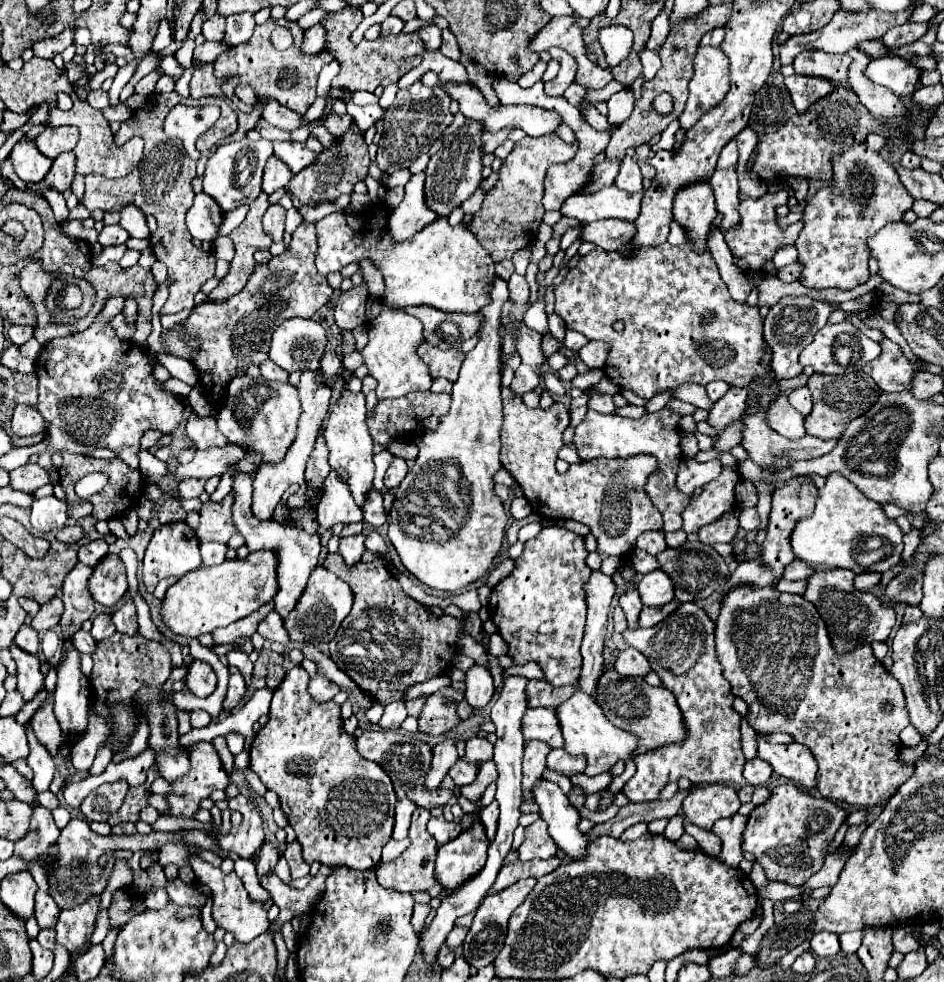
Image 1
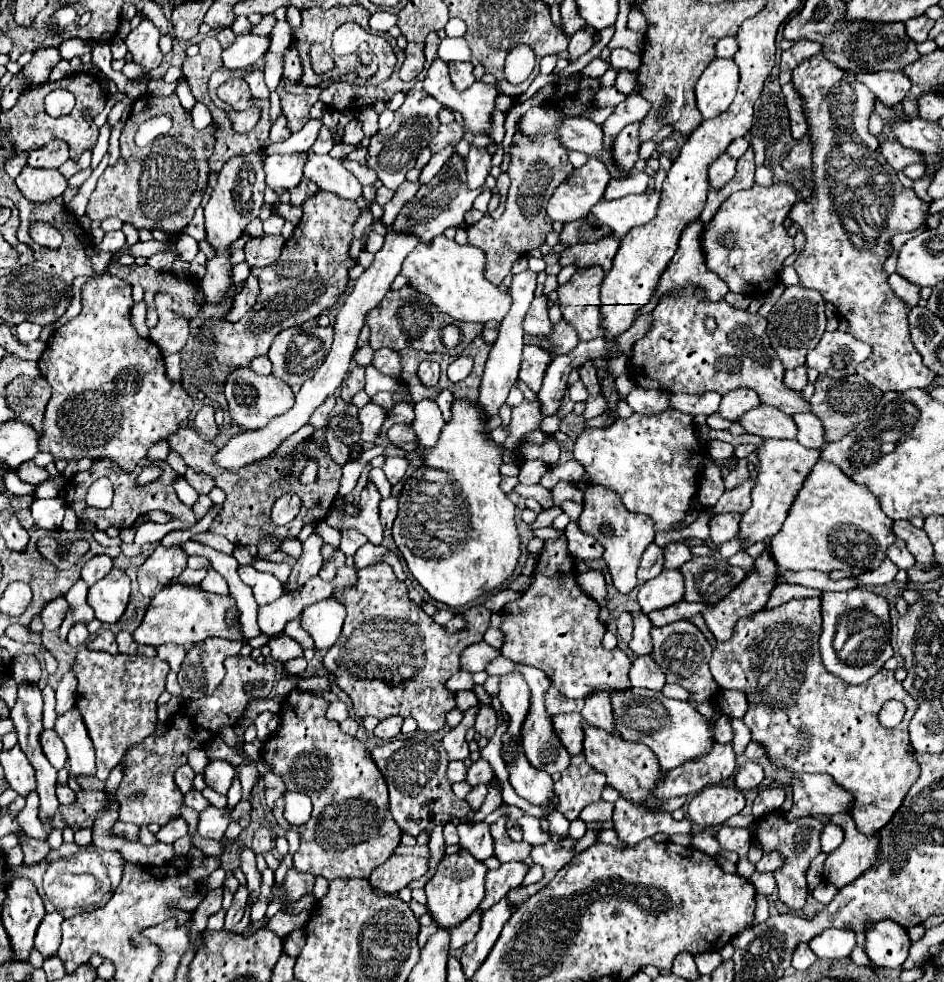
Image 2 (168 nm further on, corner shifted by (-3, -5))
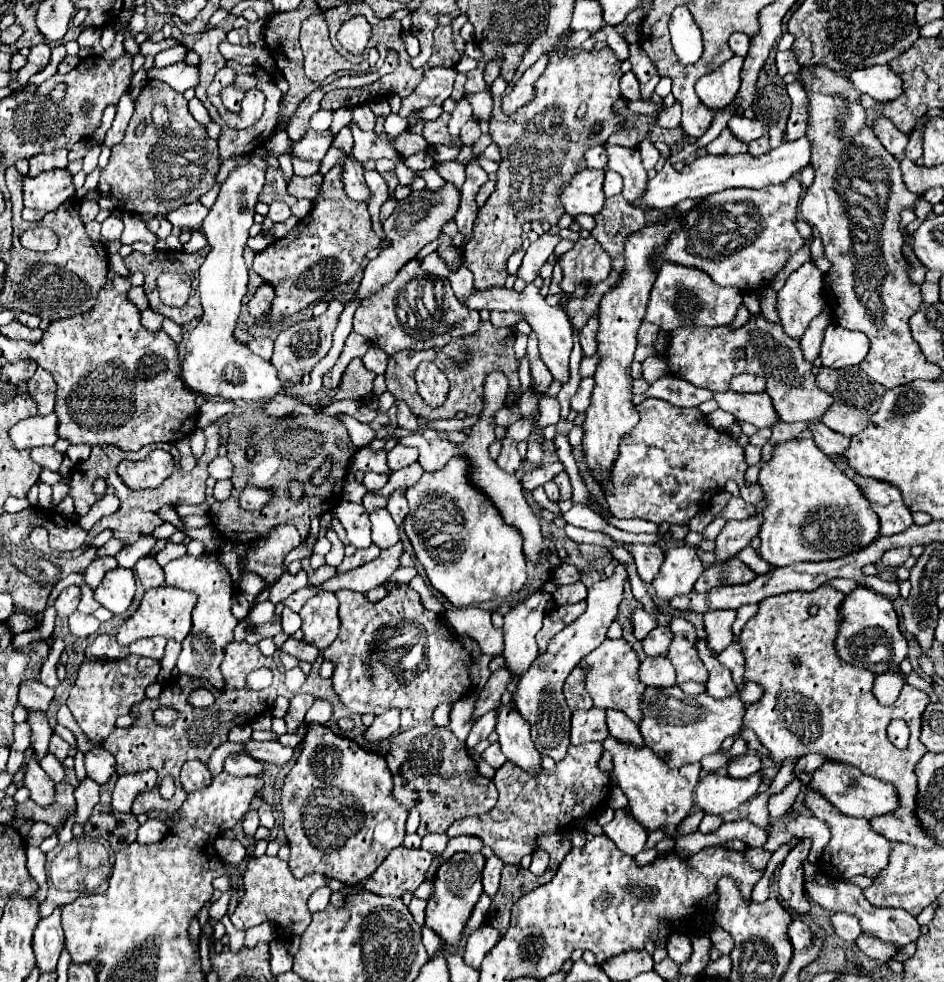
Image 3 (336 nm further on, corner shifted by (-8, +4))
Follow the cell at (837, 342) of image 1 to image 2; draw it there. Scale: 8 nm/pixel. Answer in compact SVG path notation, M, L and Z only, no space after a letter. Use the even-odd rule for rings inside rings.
M827 331L817 343L817 347L807 353L807 367L839 379L853 375L855 367L869 359L869 355L871 347L867 343L843 331Z

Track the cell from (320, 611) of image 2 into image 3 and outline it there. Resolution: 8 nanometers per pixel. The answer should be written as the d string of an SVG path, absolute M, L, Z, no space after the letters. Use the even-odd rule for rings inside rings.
M320 590L302 606L300 618L304 632L302 640L318 650L326 650L336 640L340 628L336 594Z

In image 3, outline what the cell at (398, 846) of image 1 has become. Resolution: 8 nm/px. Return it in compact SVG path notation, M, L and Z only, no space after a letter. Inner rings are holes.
M430 834L430 836L422 838L422 848L432 852L432 854L440 854L446 844L448 844L448 836L446 834Z

